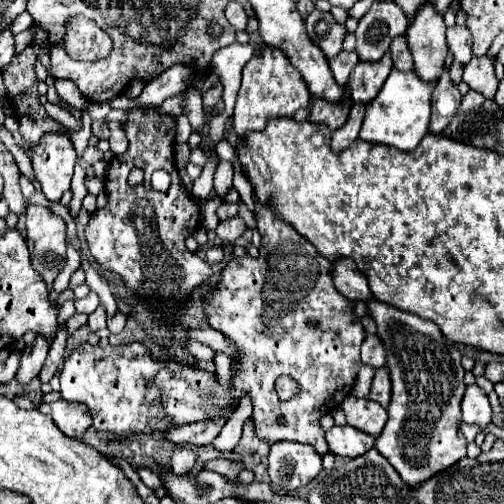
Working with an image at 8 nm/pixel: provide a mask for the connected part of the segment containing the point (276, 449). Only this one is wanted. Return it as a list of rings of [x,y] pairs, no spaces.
[[[274,442],[268,454],[270,484],[278,494],[290,494],[292,490],[308,484],[322,470],[322,456],[302,442]]]

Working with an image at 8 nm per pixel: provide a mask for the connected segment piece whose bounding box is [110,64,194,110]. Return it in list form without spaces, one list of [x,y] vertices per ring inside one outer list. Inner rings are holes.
[[[174,64],[168,70],[164,70],[160,76],[156,76],[154,80],[150,80],[146,84],[144,92],[138,98],[128,98],[126,94],[120,94],[120,96],[116,96],[116,98],[110,100],[110,106],[112,108],[120,108],[120,110],[158,106],[166,98],[184,92],[190,86],[192,76],[194,76],[194,70],[190,70],[190,66],[186,66],[186,64]]]

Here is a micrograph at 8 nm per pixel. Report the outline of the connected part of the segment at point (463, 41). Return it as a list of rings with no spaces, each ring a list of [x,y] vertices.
[[[452,26],[446,32],[448,48],[452,50],[454,58],[462,64],[468,64],[472,58],[472,34],[468,26]]]

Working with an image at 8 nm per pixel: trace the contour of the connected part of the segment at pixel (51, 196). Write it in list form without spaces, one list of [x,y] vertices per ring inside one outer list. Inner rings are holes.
[[[46,134],[46,138],[44,140],[40,140],[38,144],[30,144],[30,142],[26,142],[28,146],[30,146],[30,160],[32,160],[32,168],[34,168],[34,174],[36,174],[36,178],[38,178],[38,182],[42,184],[42,192],[44,192],[44,196],[50,200],[50,202],[58,202],[60,198],[62,198],[62,194],[66,192],[66,190],[70,190],[70,180],[72,180],[72,172],[74,172],[74,162],[76,162],[76,152],[74,152],[74,148],[72,148],[72,142],[70,142],[70,138],[68,136],[62,136],[62,134]]]

